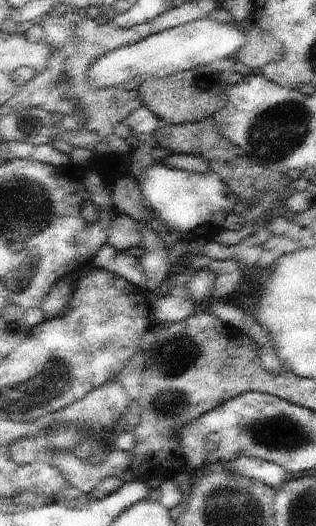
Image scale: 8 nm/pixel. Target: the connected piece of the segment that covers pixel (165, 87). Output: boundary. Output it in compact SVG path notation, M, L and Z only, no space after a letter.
M208 64L166 78L145 78L138 91L144 105L162 118L165 125L200 122L226 106L226 72L221 65Z

